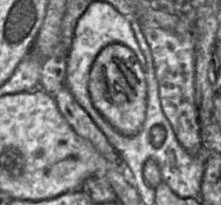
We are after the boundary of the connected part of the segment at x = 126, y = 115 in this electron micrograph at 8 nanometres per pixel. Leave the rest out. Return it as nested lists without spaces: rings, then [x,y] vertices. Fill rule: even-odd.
[[[112,43],[104,47],[95,58],[90,71],[89,92],[94,107],[122,135],[134,136],[142,129],[147,109],[147,83],[135,53],[127,46]]]

